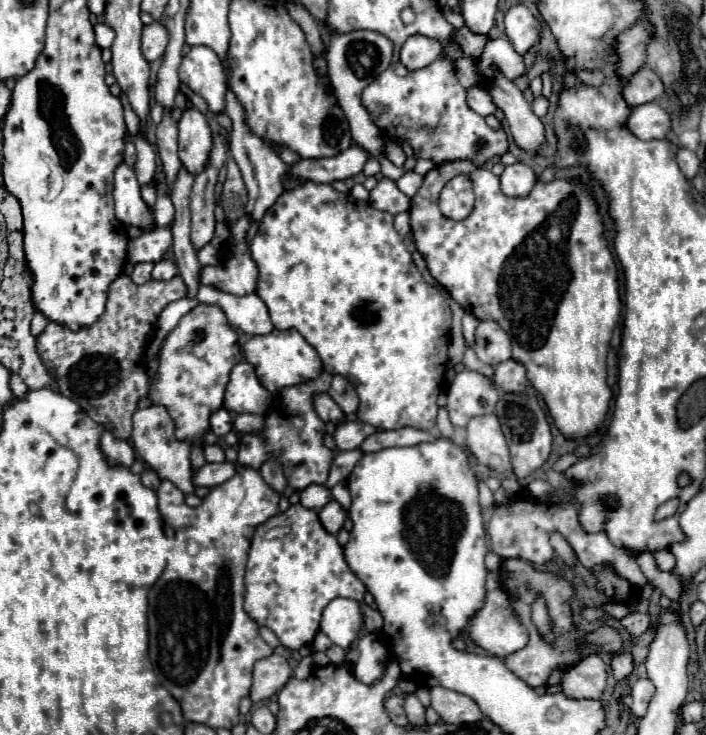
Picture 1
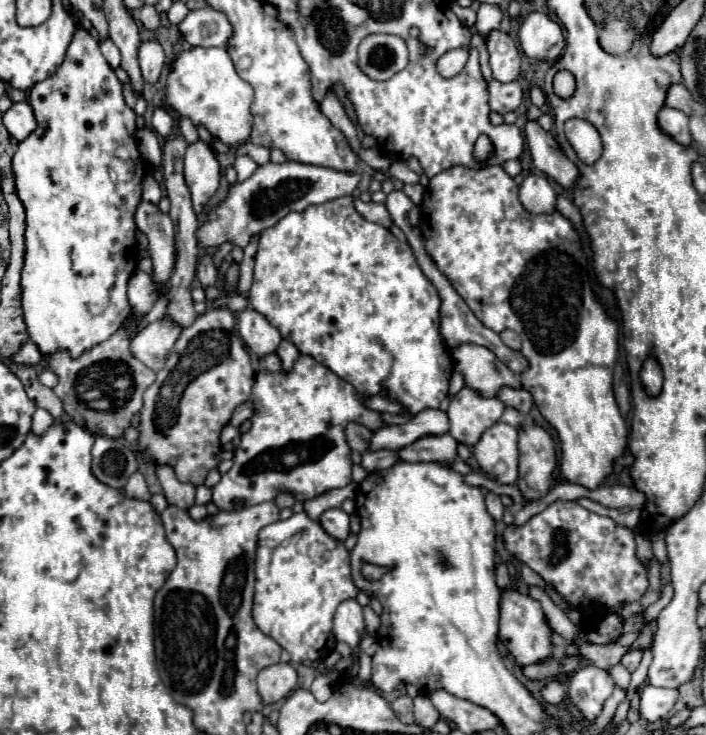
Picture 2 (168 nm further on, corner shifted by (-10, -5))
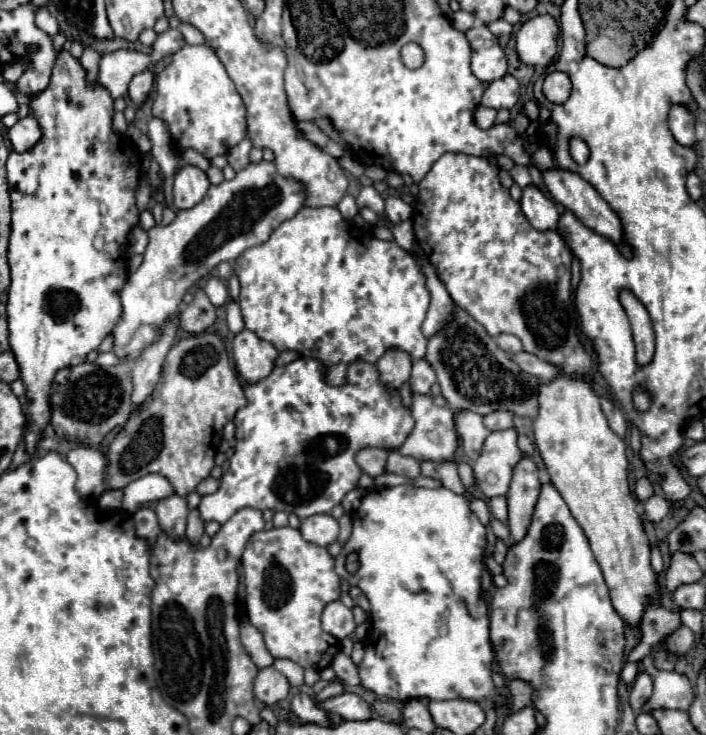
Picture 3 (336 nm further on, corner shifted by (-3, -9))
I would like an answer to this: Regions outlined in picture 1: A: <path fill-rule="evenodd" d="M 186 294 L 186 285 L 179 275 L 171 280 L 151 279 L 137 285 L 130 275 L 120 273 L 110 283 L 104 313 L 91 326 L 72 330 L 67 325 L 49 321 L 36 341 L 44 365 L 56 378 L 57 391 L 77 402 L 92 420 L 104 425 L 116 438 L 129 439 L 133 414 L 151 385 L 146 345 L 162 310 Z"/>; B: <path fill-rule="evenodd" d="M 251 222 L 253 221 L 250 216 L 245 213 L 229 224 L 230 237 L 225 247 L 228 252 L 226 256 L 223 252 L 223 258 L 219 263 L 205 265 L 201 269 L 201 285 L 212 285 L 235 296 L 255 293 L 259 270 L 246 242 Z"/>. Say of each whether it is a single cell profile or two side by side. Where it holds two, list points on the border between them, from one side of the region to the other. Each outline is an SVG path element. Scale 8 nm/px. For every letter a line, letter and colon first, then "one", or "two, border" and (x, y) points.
A: one
B: one

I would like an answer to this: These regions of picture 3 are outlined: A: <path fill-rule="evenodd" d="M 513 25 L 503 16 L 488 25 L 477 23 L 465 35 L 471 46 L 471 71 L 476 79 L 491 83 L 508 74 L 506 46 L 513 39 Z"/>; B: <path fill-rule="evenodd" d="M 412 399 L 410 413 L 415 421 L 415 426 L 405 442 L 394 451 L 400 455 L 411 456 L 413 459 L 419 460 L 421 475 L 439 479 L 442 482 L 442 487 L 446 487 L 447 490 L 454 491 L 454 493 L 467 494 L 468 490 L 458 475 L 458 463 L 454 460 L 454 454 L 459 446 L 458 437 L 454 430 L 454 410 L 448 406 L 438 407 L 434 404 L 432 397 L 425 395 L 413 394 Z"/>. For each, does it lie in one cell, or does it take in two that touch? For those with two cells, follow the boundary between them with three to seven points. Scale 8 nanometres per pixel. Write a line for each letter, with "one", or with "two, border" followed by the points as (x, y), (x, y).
A: two, border (487, 25), (488, 30), (504, 49)
B: two, border (453, 460), (432, 461), (426, 459), (420, 462)

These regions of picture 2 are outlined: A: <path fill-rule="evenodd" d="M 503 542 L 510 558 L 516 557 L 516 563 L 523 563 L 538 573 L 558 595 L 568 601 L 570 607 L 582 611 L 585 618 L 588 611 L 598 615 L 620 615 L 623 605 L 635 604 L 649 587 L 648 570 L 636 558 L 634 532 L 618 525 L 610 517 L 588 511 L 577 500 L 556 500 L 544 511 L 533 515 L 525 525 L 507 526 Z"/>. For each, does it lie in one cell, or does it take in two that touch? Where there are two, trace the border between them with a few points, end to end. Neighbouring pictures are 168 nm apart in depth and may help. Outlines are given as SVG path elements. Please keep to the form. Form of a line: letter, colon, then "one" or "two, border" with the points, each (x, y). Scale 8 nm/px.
A: one

